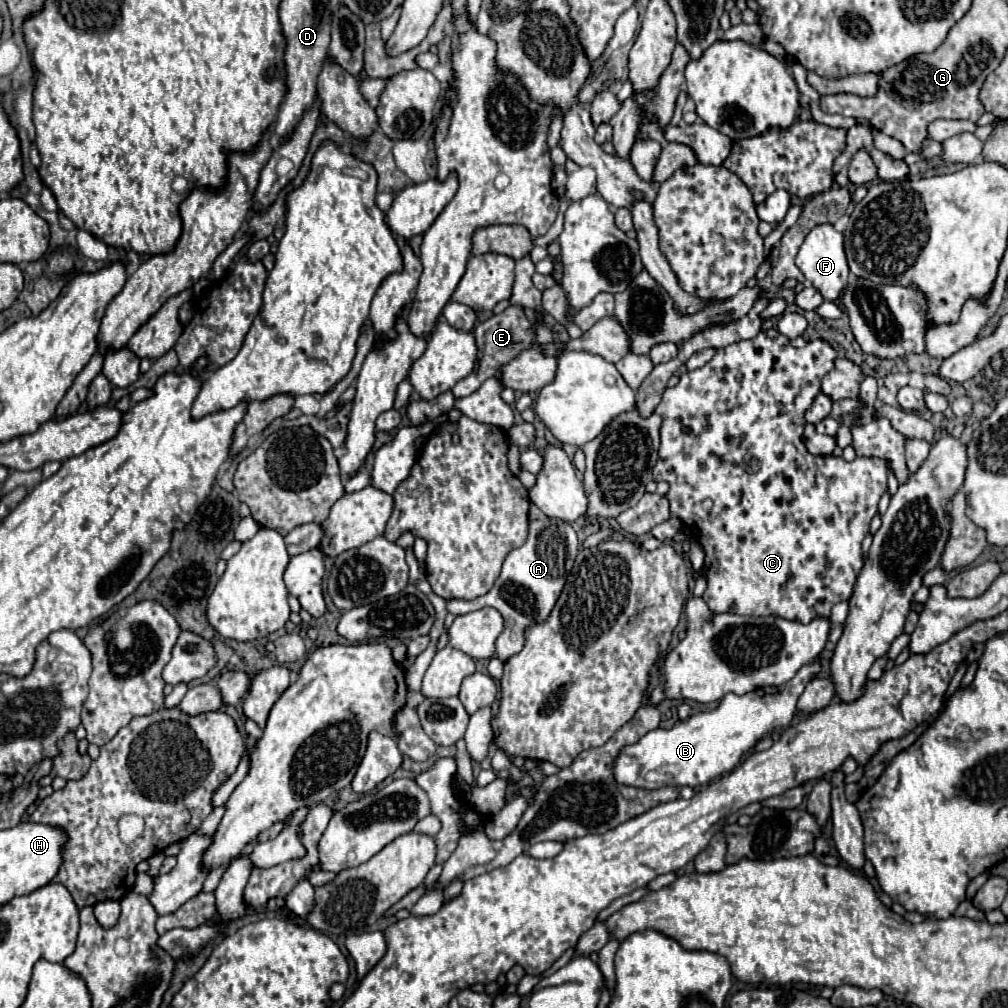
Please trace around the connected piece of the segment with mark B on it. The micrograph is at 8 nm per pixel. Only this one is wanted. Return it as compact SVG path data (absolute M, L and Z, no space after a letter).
M820 662L806 664L798 674L772 690L754 690L750 694L726 694L718 708L710 712L698 712L686 720L674 722L672 728L654 728L638 742L620 750L614 760L612 774L622 786L634 786L644 790L656 790L666 786L704 786L722 774L728 774L742 762L742 758L762 740L766 734L784 730L792 724L796 702L804 692L810 678L820 672Z

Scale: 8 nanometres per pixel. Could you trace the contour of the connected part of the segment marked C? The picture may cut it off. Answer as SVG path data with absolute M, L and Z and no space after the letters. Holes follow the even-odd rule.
M770 328L760 332L756 338L734 342L728 348L720 348L716 356L702 366L700 370L692 370L680 376L680 384L676 388L668 388L662 396L662 402L658 404L656 412L664 416L662 422L662 444L660 444L660 458L654 466L654 480L666 480L670 482L668 500L670 500L670 512L672 516L678 516L694 534L698 536L698 542L702 544L706 552L704 562L704 574L708 580L708 588L704 592L704 602L708 604L714 614L718 612L730 612L730 614L742 614L742 616L780 616L786 620L798 620L798 622L810 622L816 616L830 616L830 610L836 602L848 600L856 582L856 574L860 572L864 560L862 560L862 540L870 530L870 520L878 510L878 500L886 492L886 464L880 458L864 458L858 456L852 462L846 462L844 458L836 456L812 456L804 442L802 442L802 430L804 430L804 412L814 402L816 394L820 392L822 376L828 374L834 368L836 350L828 340L812 340L804 348L790 346L790 340L782 336L778 330ZM704 500L710 500L712 506L704 508Z

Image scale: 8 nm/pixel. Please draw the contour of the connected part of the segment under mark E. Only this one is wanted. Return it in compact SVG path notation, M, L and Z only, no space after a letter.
M508 306L504 312L500 314L494 314L490 318L486 318L484 322L478 322L476 328L472 330L474 338L476 338L476 346L478 346L478 368L470 372L470 376L462 378L454 388L452 388L452 394L456 398L462 398L462 396L468 396L472 394L474 390L478 390L478 386L486 380L486 378L492 378L494 374L498 374L500 366L510 362L512 358L516 358L522 350L530 348L532 346L532 322L524 316L522 308L520 306Z

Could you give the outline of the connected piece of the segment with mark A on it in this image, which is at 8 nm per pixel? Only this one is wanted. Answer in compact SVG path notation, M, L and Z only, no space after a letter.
M542 516L540 520L530 522L528 540L520 548L516 548L508 554L508 558L504 560L504 566L502 566L502 574L498 576L492 590L476 600L448 600L446 602L448 612L458 616L458 614L466 614L466 610L476 610L476 608L484 608L484 606L496 608L506 622L502 634L498 636L498 642L496 642L496 656L502 662L506 662L510 656L514 656L522 650L524 630L538 622L544 622L548 618L550 610L554 608L554 604L564 588L566 576L572 570L576 552L578 552L578 536L576 536L574 528L562 520Z

